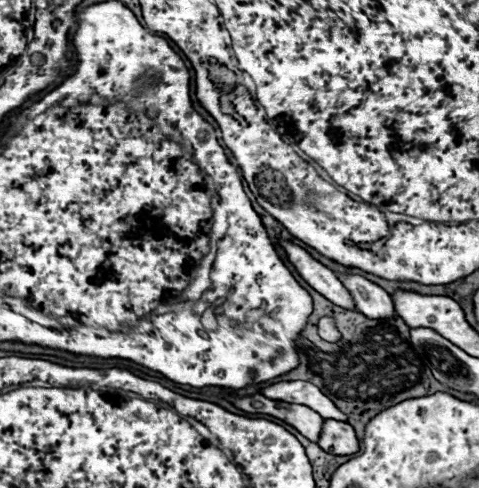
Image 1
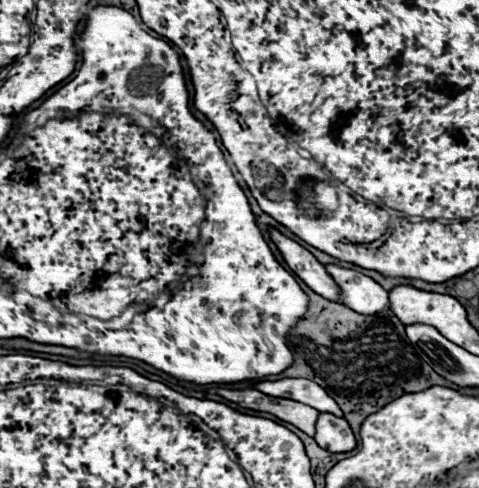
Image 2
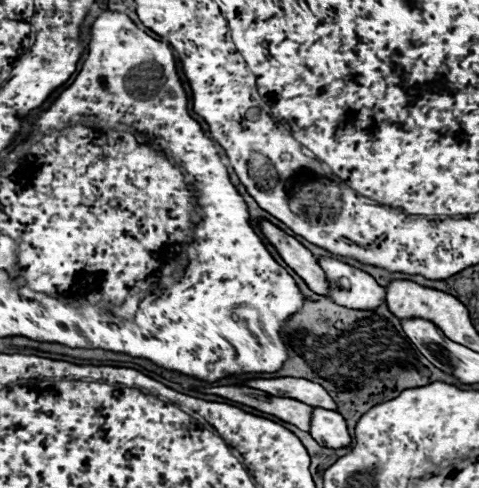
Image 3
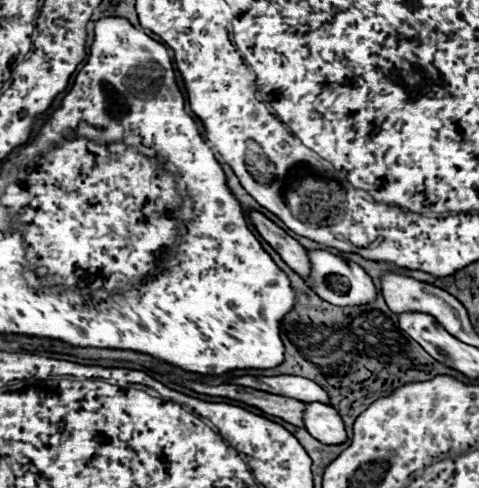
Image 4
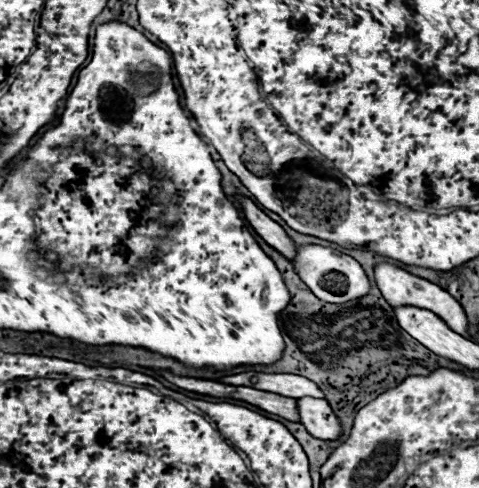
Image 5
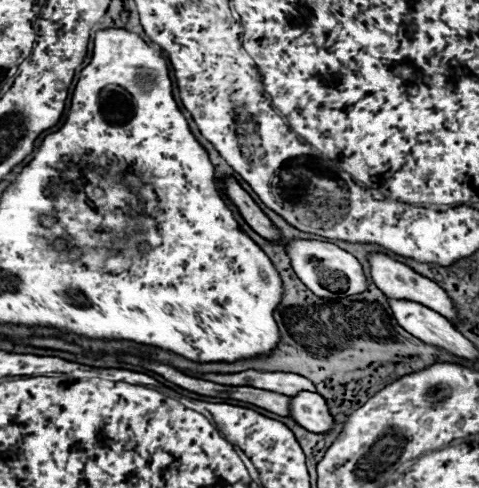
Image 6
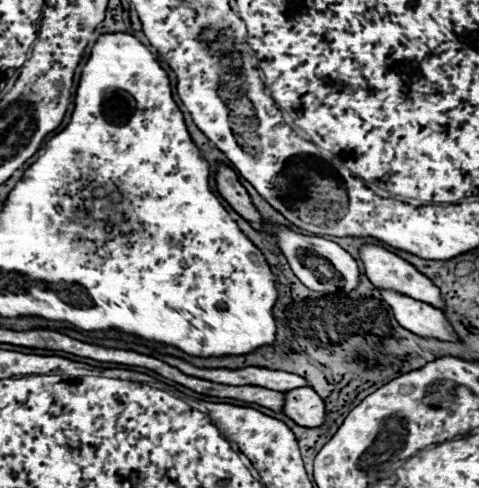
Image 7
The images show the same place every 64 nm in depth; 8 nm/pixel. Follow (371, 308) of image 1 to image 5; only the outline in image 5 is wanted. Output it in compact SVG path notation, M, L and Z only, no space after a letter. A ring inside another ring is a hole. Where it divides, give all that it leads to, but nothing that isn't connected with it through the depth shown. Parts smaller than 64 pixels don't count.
M318 244L298 246L298 252L296 252L296 258L292 260L292 264L294 264L294 270L298 272L298 276L304 280L304 284L324 302L342 304L348 300L362 298L370 292L370 282L362 270L362 266L352 256L346 256L334 248L318 246ZM330 272L338 272L338 274L330 274Z

